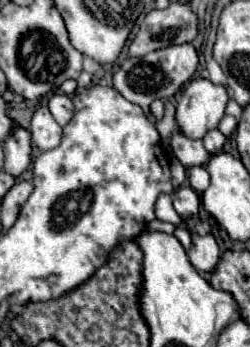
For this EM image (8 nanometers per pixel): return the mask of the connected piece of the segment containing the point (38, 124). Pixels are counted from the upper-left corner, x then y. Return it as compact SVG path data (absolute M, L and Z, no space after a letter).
M39 106L35 110L33 120L31 120L31 136L33 136L33 144L39 150L51 150L51 148L59 146L63 130L53 120L53 116L51 116L47 106Z

